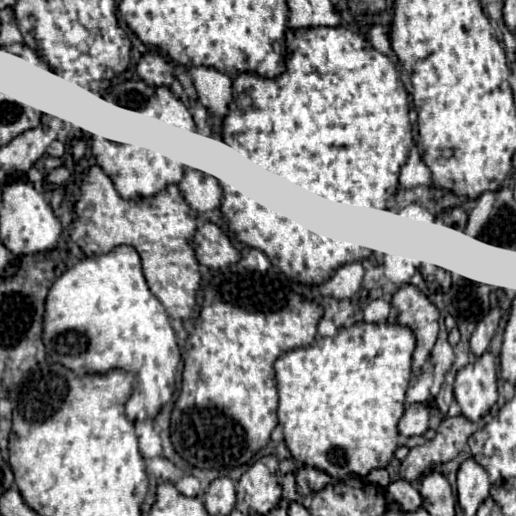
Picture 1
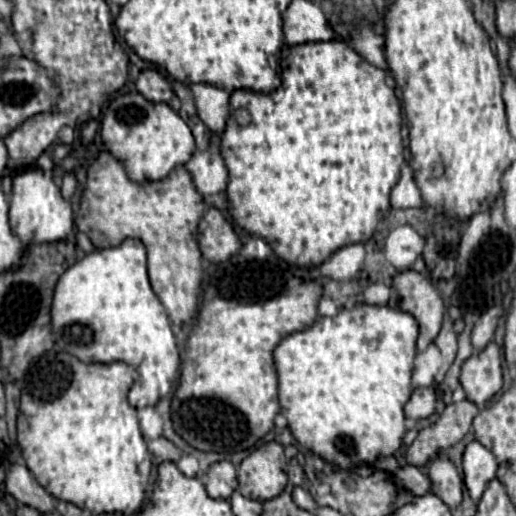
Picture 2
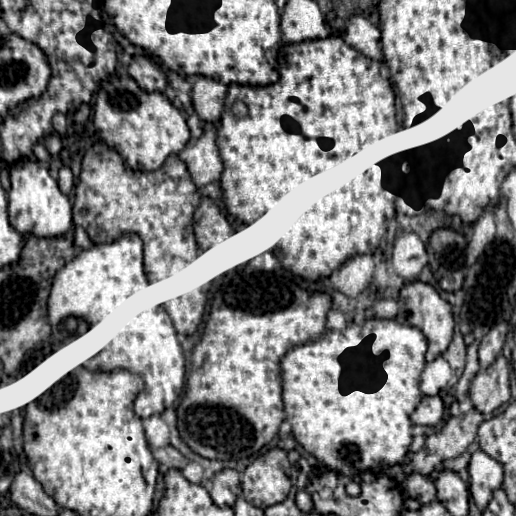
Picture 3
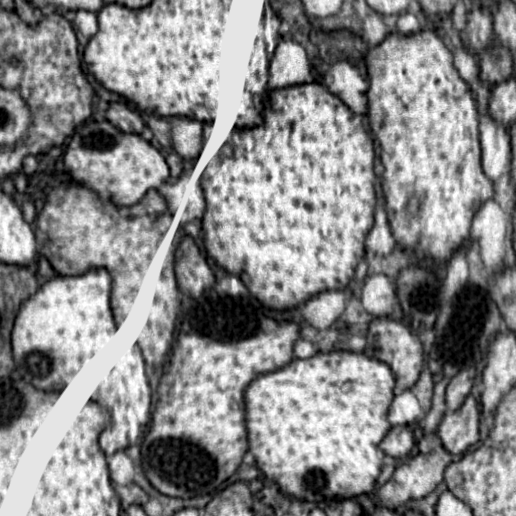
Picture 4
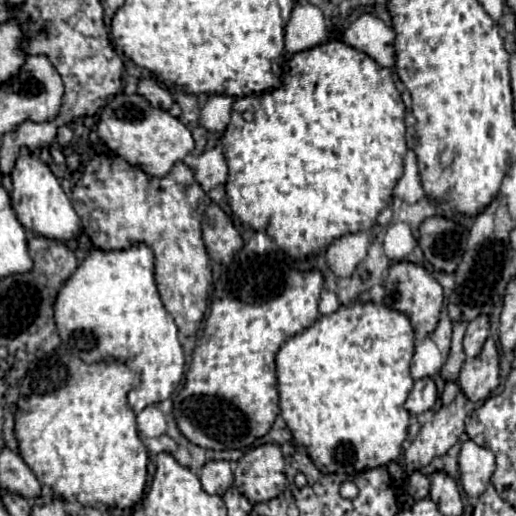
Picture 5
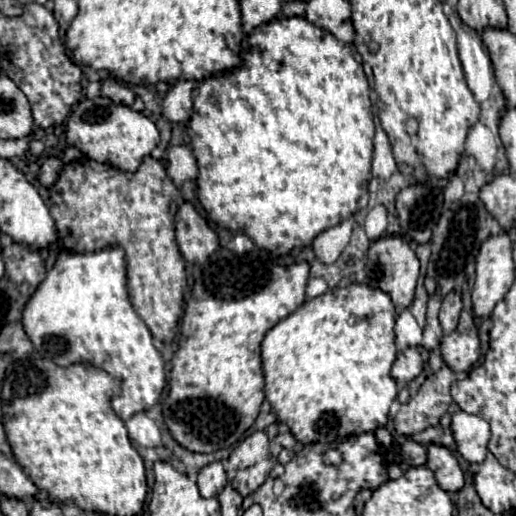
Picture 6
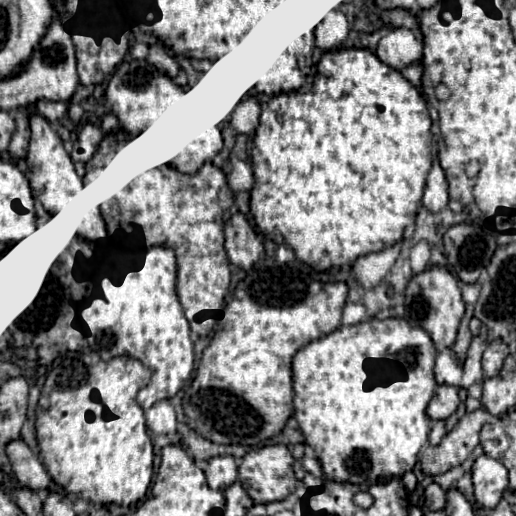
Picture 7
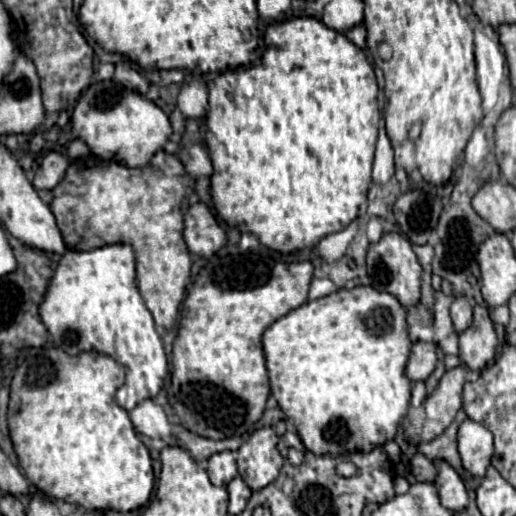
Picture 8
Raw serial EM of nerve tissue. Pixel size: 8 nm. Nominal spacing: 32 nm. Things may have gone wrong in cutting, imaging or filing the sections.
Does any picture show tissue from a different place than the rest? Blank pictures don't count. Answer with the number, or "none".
none

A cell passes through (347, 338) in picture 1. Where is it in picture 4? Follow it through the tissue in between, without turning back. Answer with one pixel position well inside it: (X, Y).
(315, 420)

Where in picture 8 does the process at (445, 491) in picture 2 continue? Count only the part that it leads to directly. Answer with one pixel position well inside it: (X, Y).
(453, 491)

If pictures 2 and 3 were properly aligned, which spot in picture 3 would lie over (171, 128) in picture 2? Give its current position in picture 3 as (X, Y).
(165, 117)

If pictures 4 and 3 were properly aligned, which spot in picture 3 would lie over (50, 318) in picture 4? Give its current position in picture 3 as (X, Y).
(86, 285)

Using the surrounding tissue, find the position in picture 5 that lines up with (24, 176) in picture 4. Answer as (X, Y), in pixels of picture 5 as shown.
(59, 145)

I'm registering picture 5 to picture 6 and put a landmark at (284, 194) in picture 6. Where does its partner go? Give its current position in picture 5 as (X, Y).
(306, 193)

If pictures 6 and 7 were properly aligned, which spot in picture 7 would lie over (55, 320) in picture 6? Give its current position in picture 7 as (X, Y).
(107, 313)

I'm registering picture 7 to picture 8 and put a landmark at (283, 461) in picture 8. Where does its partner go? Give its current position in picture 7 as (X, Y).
(297, 483)

